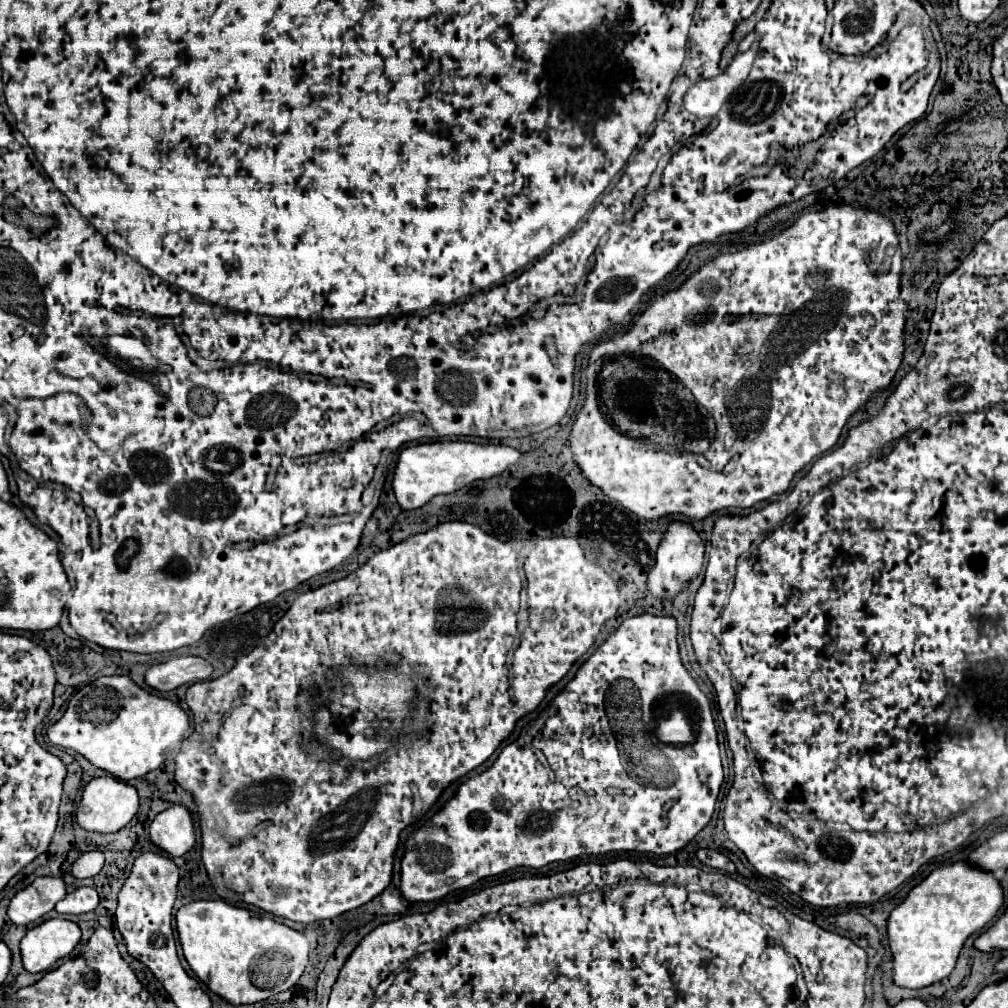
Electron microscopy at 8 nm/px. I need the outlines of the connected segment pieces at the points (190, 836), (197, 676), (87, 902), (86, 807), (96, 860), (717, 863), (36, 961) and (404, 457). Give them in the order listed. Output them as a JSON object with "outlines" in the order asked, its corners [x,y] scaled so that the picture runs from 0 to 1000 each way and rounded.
{"outlines":[[[[170,800],[148,819],[150,835],[170,851],[182,849],[193,837],[191,812],[184,800]]],[[[195,651],[170,653],[168,657],[150,661],[144,667],[144,679],[158,687],[168,687],[182,679],[205,675],[209,671],[209,667],[211,667],[209,659],[201,653],[195,653]]],[[[76,881],[68,885],[61,895],[57,895],[55,903],[59,907],[84,907],[94,903],[98,897],[98,889],[94,881]]],[[[112,770],[92,772],[84,780],[80,796],[76,800],[76,817],[82,823],[88,823],[88,825],[110,827],[110,825],[116,825],[122,819],[126,819],[130,815],[130,812],[136,808],[136,802],[138,802],[138,790],[136,790],[136,784],[130,778],[120,776]]],[[[98,843],[84,845],[84,847],[80,847],[74,853],[74,857],[72,857],[72,869],[74,871],[92,871],[92,869],[96,869],[100,865],[102,855],[104,855],[102,845],[98,845]]],[[[693,843],[691,851],[697,857],[701,857],[701,859],[705,859],[709,863],[717,863],[721,867],[729,867],[729,857],[725,855],[725,851],[715,847],[715,845],[711,845],[711,843]]],[[[51,911],[31,921],[21,933],[21,950],[27,964],[43,964],[57,952],[66,948],[80,933],[80,923],[74,915]]],[[[428,438],[412,440],[398,446],[390,468],[390,488],[400,506],[412,506],[424,500],[434,490],[447,490],[471,476],[483,476],[499,470],[517,454],[517,448],[499,440],[469,440],[469,438]]]]}

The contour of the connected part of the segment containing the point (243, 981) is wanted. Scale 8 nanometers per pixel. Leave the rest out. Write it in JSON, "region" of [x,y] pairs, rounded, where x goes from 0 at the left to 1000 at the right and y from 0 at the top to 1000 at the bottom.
{"region":[[[197,893],[176,905],[176,925],[182,948],[193,968],[227,996],[251,996],[287,982],[305,958],[305,931],[267,907],[249,909],[221,893]]]}

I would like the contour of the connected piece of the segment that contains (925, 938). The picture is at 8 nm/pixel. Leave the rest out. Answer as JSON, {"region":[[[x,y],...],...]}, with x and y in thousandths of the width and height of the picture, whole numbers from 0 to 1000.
{"region":[[[957,855],[926,863],[882,907],[880,929],[886,948],[886,974],[892,980],[918,980],[943,966],[957,933],[979,919],[995,897],[993,877],[983,865]]]}

